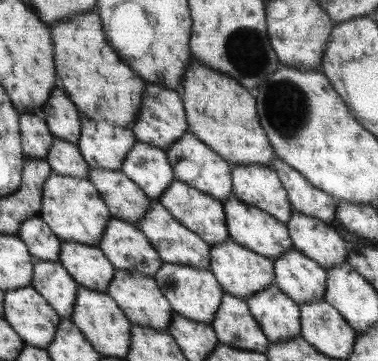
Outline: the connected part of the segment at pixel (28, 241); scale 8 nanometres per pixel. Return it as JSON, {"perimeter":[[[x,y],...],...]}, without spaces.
{"perimeter":[[[38,216],[23,220],[17,236],[35,260],[58,262],[60,240]]]}

